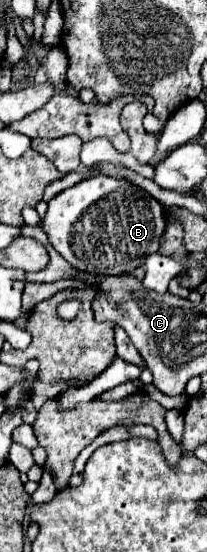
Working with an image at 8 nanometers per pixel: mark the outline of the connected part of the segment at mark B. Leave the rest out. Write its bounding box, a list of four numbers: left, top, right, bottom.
[41,174,165,276]

